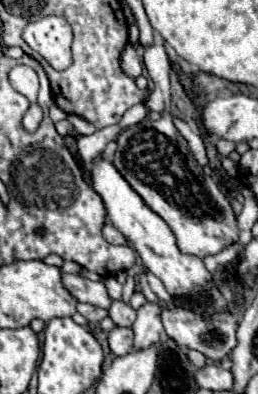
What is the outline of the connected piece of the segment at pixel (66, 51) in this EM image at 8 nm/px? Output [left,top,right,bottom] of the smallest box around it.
[23,16,73,70]

